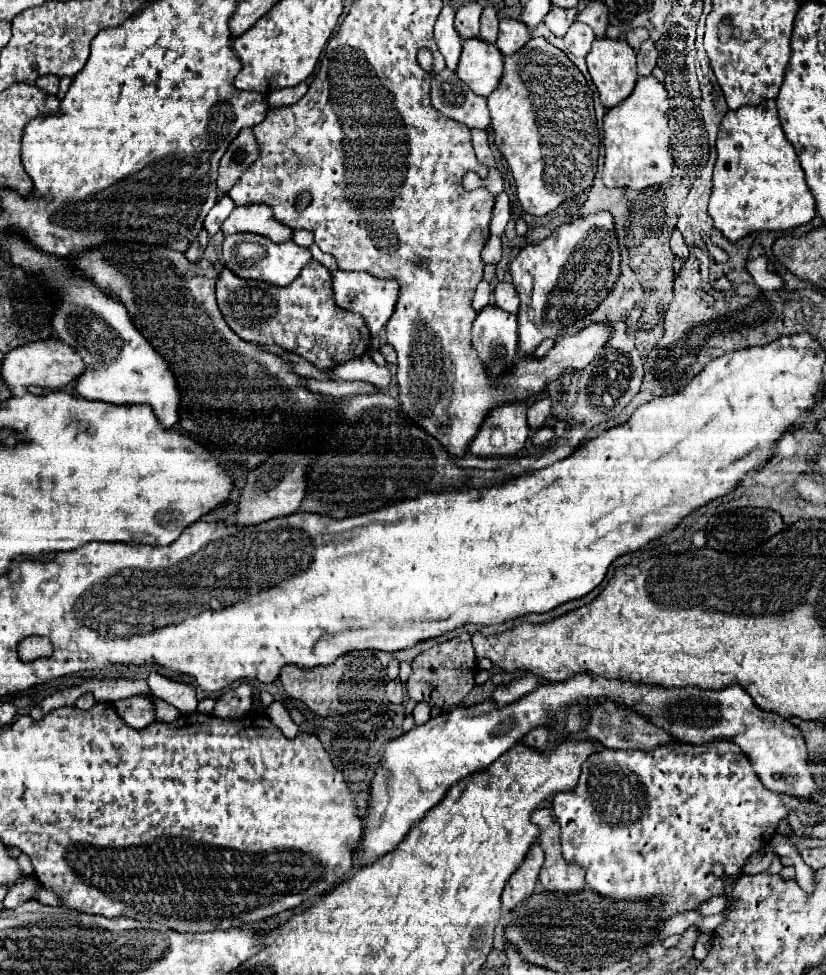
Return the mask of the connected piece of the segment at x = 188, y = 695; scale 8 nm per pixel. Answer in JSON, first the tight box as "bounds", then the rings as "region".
{"bounds":[148,671,198,713],"region":[[[156,671],[150,673],[148,685],[152,695],[164,699],[166,703],[174,705],[182,713],[194,713],[198,699],[196,699],[196,689],[192,683],[180,683],[174,679],[168,679]]]}

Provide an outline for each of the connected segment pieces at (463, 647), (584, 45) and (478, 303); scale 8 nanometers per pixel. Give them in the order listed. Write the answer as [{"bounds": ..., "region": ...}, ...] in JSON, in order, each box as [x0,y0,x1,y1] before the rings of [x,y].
[{"bounds":[406,633,478,711],"region":[[[462,633],[454,639],[436,643],[428,651],[416,655],[416,659],[412,661],[412,675],[406,683],[408,695],[416,703],[426,703],[430,707],[448,711],[452,707],[458,707],[462,699],[472,691],[476,671],[478,671],[478,659],[470,641],[470,633]]]},{"bounds":[564,21,596,57],"region":[[[574,21],[568,29],[568,33],[564,35],[564,45],[574,57],[586,57],[594,39],[596,39],[596,35],[594,35],[592,27],[588,27],[580,21]]]},{"bounds":[472,281,490,311],"region":[[[480,281],[472,305],[474,305],[476,311],[480,311],[480,309],[484,309],[488,303],[490,303],[490,287],[488,287],[488,281]]]}]

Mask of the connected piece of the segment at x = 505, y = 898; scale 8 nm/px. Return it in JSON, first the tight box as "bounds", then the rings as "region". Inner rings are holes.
{"bounds":[502,845,544,909],"region":[[[532,845],[532,853],[528,853],[528,859],[524,859],[524,865],[520,871],[516,871],[510,879],[508,885],[504,887],[502,893],[502,907],[504,909],[514,909],[522,901],[530,899],[534,891],[538,889],[538,875],[544,863],[544,853],[540,845]]]}

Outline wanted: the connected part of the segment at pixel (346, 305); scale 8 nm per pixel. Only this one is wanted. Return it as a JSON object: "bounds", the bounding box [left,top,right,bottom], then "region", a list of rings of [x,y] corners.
{"bounds":[332,269,398,335],"region":[[[336,269],[336,271],[332,271],[332,285],[334,285],[336,305],[340,309],[362,315],[372,335],[378,335],[378,331],[388,323],[388,319],[394,313],[394,307],[398,301],[398,283],[394,279],[376,279],[368,273]]]}

